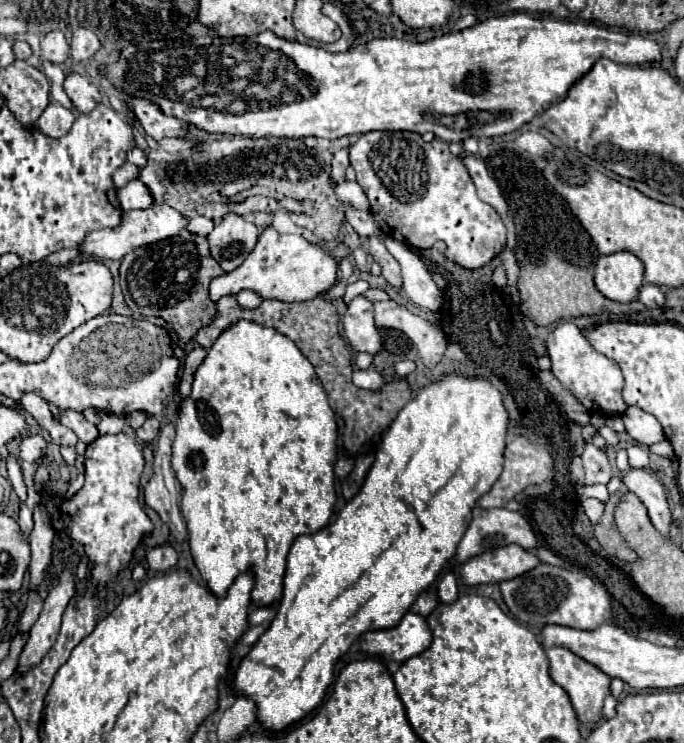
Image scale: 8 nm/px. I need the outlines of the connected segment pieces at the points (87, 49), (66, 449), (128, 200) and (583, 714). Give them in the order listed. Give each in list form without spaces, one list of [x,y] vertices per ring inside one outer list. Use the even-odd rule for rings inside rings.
[[[78,28],[72,34],[70,48],[72,48],[72,58],[78,62],[84,62],[84,60],[90,60],[100,50],[100,40],[92,30]]]
[[[78,442],[76,446],[62,446],[60,454],[68,466],[74,466],[76,456],[84,454],[84,444]]]
[[[132,180],[124,188],[118,190],[118,200],[124,212],[128,210],[144,210],[154,204],[154,198],[148,190],[148,186],[142,180]]]
[[[554,646],[554,648],[546,650],[546,654],[550,658],[550,676],[570,696],[570,702],[572,702],[572,706],[576,710],[576,718],[586,726],[594,726],[596,722],[600,722],[600,718],[602,718],[602,702],[610,694],[610,676],[606,676],[602,670],[598,670],[590,662],[582,660],[580,656],[576,656],[568,648]]]

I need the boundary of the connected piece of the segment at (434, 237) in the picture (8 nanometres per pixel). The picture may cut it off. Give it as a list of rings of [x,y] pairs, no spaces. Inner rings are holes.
[[[366,132],[350,146],[350,164],[356,172],[356,182],[370,200],[370,212],[386,236],[400,242],[404,240],[412,248],[432,248],[442,240],[446,244],[444,256],[464,268],[488,264],[506,246],[504,222],[490,204],[476,196],[474,182],[460,158],[452,156],[448,150],[448,142],[438,138],[434,138],[434,142],[424,142],[422,136],[414,132]]]

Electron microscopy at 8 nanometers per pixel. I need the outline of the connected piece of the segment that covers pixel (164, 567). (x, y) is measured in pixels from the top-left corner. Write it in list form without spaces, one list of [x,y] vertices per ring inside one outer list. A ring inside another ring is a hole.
[[[156,546],[146,554],[146,560],[154,572],[168,572],[176,566],[178,554],[172,546]]]

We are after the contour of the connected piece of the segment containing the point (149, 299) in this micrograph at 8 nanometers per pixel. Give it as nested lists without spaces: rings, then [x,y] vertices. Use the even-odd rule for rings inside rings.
[[[182,232],[162,242],[128,252],[120,264],[120,286],[126,304],[136,316],[158,316],[172,324],[182,342],[188,342],[200,328],[214,322],[216,306],[208,296],[208,286],[222,274],[224,270],[210,256],[208,240],[204,236]]]

